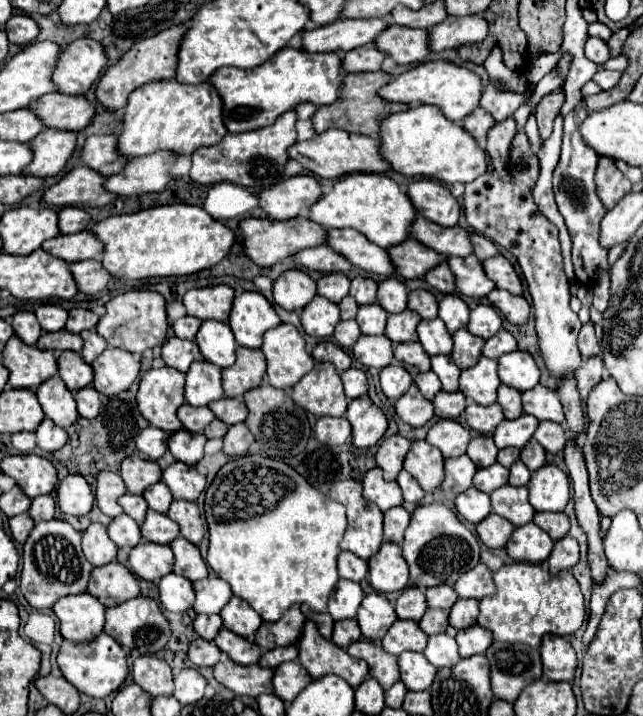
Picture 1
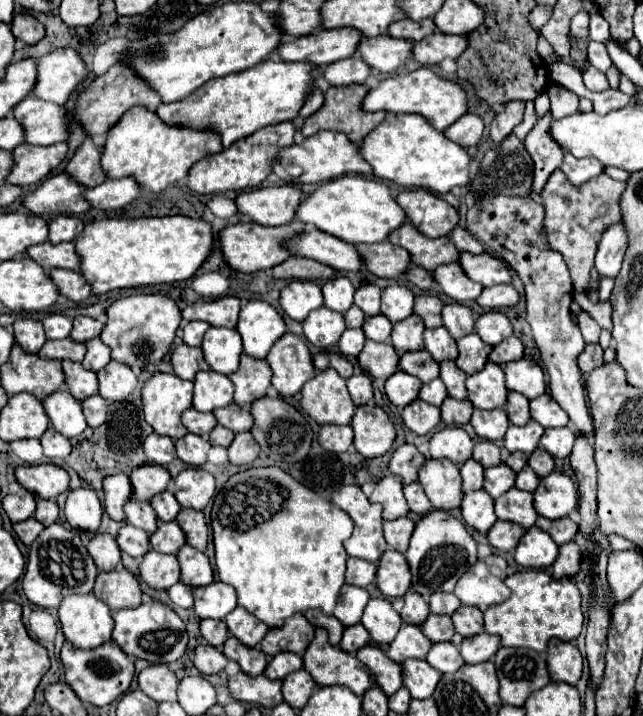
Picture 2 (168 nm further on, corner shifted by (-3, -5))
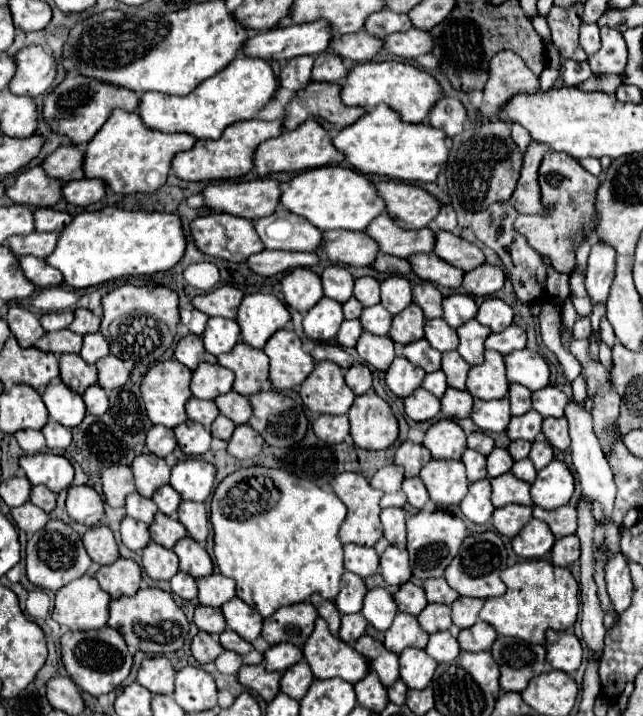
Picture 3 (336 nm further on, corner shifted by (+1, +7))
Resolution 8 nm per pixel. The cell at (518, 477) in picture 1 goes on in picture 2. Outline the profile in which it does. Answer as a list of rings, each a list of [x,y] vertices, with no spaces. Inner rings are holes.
[[[525,466],[519,474],[517,474],[517,488],[523,488],[523,486],[537,486],[539,484],[539,478],[537,478],[537,474],[529,468],[529,466]]]

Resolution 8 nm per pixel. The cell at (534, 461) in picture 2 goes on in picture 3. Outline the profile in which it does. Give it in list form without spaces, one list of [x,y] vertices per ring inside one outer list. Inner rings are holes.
[[[537,438],[537,440],[533,442],[533,448],[531,448],[529,458],[531,458],[531,462],[535,464],[535,468],[541,470],[541,468],[545,468],[545,466],[553,460],[553,446],[551,446],[547,440]]]

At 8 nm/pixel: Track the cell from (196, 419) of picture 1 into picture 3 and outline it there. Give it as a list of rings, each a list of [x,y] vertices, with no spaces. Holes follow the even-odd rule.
[[[191,398],[187,402],[187,416],[191,420],[197,420],[199,424],[205,424],[205,428],[209,428],[213,424],[213,420],[219,416],[219,408],[215,406],[215,402],[211,400],[201,400],[201,398]]]

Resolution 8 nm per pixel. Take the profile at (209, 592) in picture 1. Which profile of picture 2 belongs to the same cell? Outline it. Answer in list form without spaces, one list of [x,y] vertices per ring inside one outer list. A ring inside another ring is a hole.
[[[211,582],[207,586],[193,588],[193,598],[193,610],[199,618],[223,620],[223,616],[227,616],[237,606],[237,594],[233,586],[225,582]]]

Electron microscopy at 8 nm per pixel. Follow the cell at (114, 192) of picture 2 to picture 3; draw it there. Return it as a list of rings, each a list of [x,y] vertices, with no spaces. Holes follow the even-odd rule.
[[[75,180],[69,184],[63,184],[63,200],[73,206],[89,206],[93,202],[99,202],[105,196],[105,184],[101,180]]]

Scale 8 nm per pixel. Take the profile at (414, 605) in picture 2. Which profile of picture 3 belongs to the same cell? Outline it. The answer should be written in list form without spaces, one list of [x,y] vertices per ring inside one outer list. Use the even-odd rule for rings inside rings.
[[[405,582],[403,586],[399,586],[399,590],[395,592],[395,602],[399,612],[407,612],[417,616],[425,606],[427,606],[427,598],[425,598],[425,590],[421,586],[415,586],[413,582]]]

